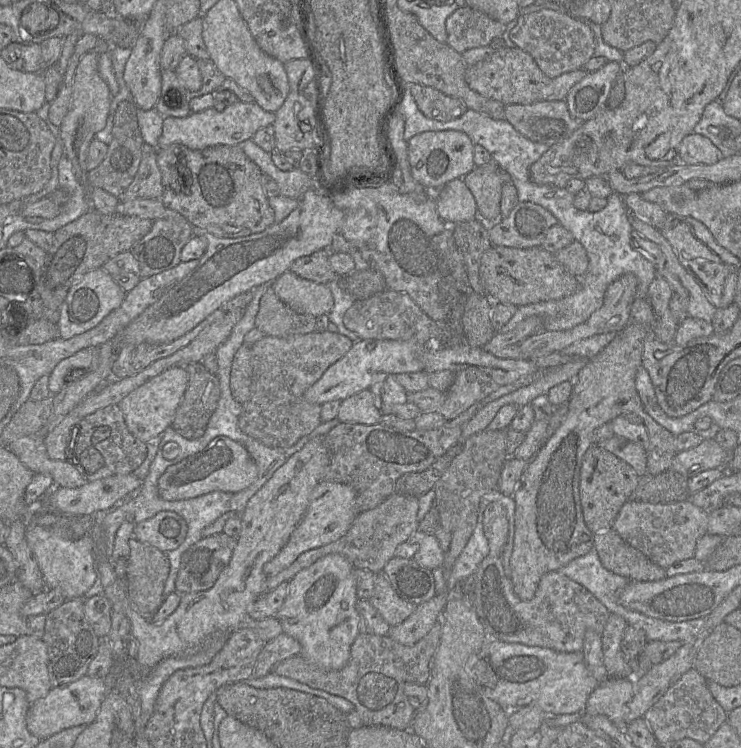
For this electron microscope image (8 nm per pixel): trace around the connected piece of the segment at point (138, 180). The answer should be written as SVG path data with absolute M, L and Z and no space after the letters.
M143 143L142 157L138 171L125 192L118 196L120 203L134 199L161 199L163 185L161 172L157 164L156 149Z

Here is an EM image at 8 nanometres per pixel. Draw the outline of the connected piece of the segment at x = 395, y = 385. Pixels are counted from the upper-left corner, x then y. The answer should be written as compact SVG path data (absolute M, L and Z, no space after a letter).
M379 374L369 388L382 415L393 414L393 407L408 401L408 392L393 374Z

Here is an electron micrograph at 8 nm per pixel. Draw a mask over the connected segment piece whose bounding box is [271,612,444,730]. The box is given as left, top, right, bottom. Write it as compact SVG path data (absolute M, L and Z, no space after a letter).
M441 612L429 633L413 646L402 645L388 635L359 633L351 646L348 663L340 670L324 670L302 655L297 655L276 663L271 672L350 701L354 705L354 710L345 717L351 729L385 726L410 730L416 710L404 693L404 685L406 683L427 685L429 682L432 661L440 643L443 624L444 616Z

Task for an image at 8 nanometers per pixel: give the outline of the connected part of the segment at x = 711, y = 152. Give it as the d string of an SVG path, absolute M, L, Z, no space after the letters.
M696 133L683 138L679 156L687 165L714 164L723 158L721 151L708 138Z

